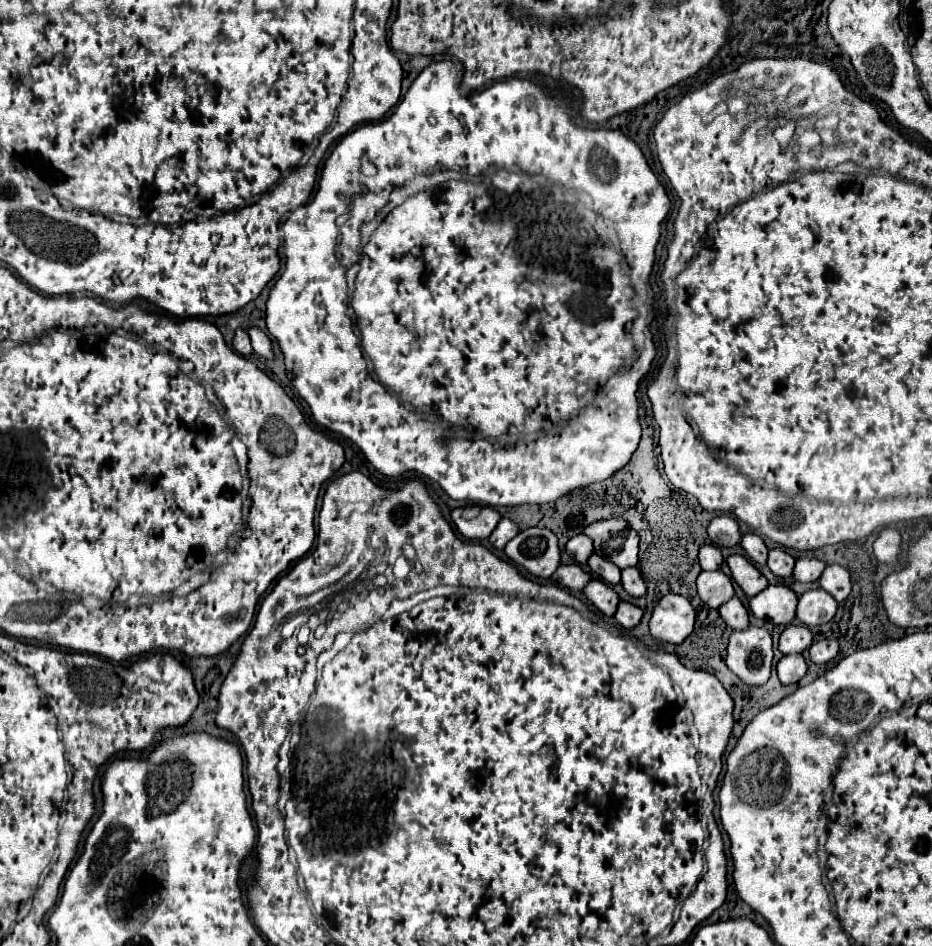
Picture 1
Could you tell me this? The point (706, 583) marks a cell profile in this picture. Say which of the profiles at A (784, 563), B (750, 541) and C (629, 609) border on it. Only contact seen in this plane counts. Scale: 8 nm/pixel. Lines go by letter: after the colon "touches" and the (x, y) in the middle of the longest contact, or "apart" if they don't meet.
A: apart
B: apart
C: apart

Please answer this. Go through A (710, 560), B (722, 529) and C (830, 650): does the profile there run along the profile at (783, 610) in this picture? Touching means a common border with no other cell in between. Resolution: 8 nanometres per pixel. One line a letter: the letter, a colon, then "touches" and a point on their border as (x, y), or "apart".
A: apart
B: apart
C: apart

